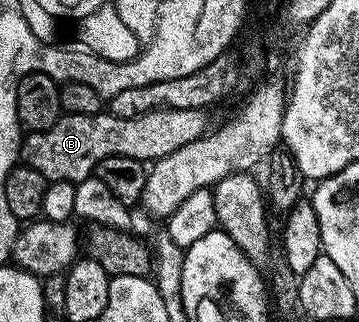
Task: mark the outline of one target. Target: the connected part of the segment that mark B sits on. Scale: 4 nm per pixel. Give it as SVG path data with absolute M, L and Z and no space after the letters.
M160 109L144 113L138 119L101 115L68 115L47 131L31 131L20 144L20 155L25 166L36 169L51 183L64 181L77 184L91 178L97 172L98 163L104 157L132 157L143 161L155 161L167 157L182 145L196 141L208 131L205 110Z

